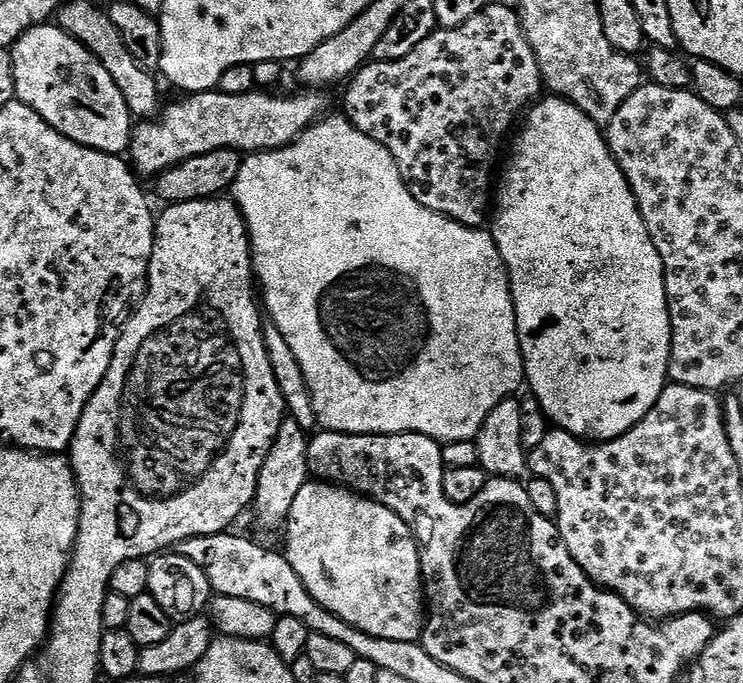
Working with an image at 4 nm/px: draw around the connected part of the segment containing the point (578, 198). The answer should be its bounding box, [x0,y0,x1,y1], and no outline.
[490,94,672,442]

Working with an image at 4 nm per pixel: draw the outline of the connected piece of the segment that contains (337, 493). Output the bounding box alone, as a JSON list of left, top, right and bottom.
[287,482,426,642]

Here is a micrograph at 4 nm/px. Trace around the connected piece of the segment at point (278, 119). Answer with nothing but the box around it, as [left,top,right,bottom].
[127,90,329,178]

